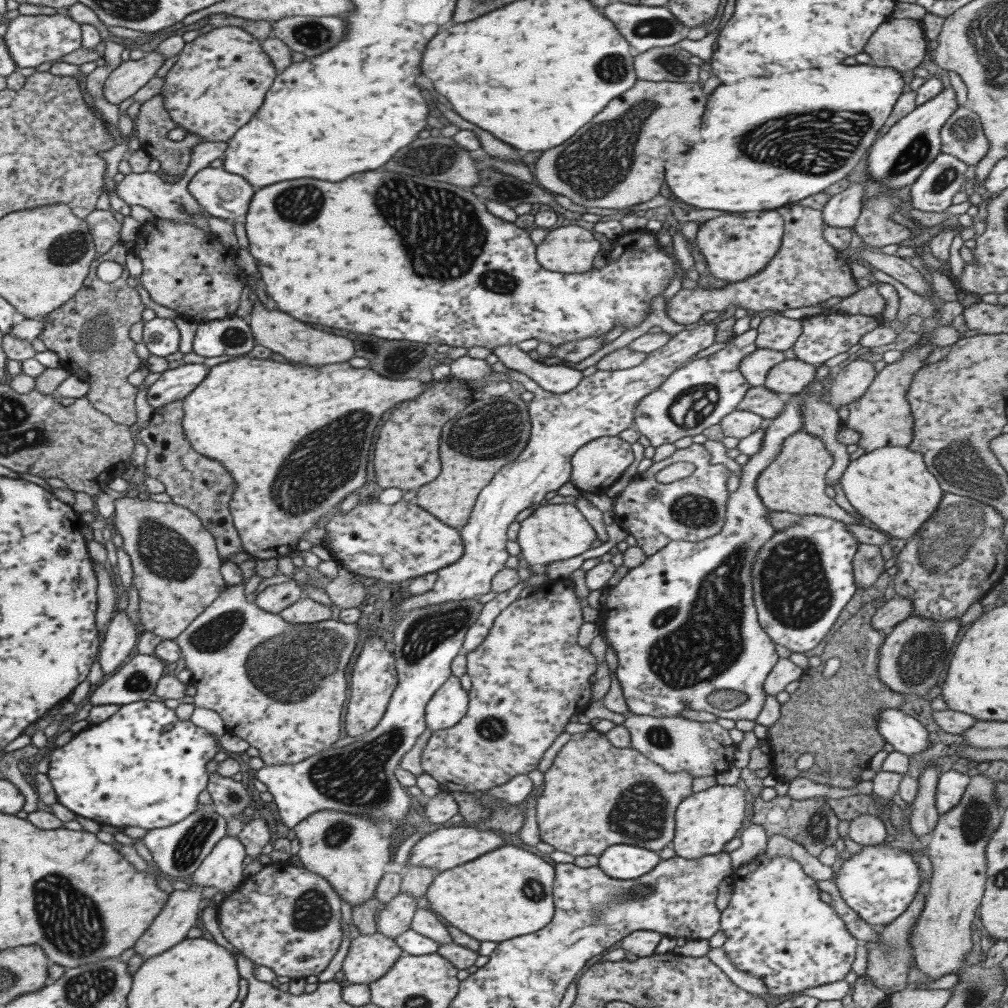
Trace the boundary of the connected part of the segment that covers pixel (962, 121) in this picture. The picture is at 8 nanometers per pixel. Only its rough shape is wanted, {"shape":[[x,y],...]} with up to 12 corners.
{"shape":[[966,105],[940,128],[940,152],[976,165],[989,148]]}

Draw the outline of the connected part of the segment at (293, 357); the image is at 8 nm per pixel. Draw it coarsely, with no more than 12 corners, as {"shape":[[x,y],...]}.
{"shape":[[254,302],[255,344],[295,365],[347,362],[353,342]]}

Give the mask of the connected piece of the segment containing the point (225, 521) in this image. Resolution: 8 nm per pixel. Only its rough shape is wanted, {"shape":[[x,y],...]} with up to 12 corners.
{"shape":[[181,403],[152,410],[138,436],[146,474],[211,533],[221,563],[242,551],[235,483],[195,452]]}

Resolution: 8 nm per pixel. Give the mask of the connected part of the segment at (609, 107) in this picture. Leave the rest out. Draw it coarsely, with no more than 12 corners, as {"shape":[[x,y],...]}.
{"shape":[[635,80],[535,181],[589,208],[649,201],[699,140],[701,82]]}

